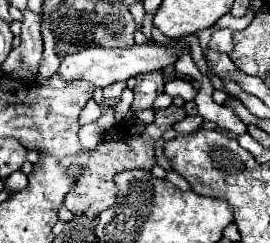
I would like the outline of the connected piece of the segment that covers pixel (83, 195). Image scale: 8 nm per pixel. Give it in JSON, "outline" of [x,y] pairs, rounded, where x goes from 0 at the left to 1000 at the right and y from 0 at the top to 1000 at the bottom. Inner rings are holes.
{"outline":[[[633,432],[611,457],[574,457],[574,498],[559,514],[544,514],[522,556],[470,556],[463,539],[441,539],[441,572],[381,580],[374,597],[359,597],[359,613],[344,630],[293,630],[278,646],[241,646],[233,654],[233,687],[263,679],[263,671],[300,679],[300,712],[293,712],[270,778],[241,811],[241,852],[256,868],[270,868],[278,885],[315,877],[330,893],[359,893],[374,868],[411,852],[419,827],[426,827],[426,802],[433,802],[433,778],[426,778],[426,753],[419,753],[419,720],[448,712],[448,704],[470,704],[470,695],[559,704],[559,687],[574,679],[574,630],[567,630],[574,580],[619,531],[633,531],[633,514],[648,498],[663,498],[678,481],[685,481],[685,449]]]}

